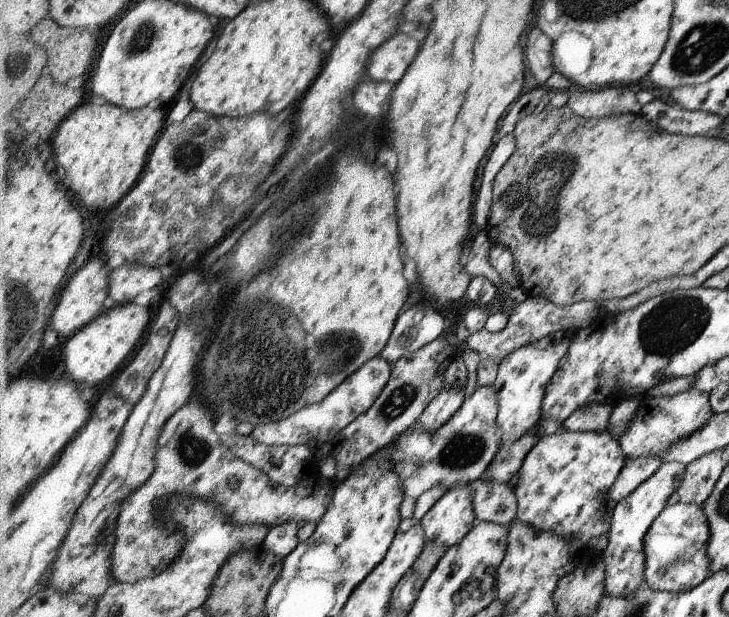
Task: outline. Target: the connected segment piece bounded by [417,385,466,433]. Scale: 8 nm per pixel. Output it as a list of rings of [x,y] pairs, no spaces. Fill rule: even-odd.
[[[446,385],[438,396],[427,406],[426,412],[419,418],[417,425],[428,433],[435,433],[454,416],[454,413],[466,400],[464,389],[448,389]]]

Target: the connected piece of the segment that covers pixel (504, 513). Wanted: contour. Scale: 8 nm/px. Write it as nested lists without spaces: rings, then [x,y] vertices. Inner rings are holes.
[[[476,479],[471,482],[474,491],[473,512],[475,520],[500,523],[508,528],[517,518],[517,498],[507,484]]]

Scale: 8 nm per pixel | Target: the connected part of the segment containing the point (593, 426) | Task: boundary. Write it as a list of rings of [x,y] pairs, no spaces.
[[[593,404],[576,411],[562,423],[562,428],[576,432],[601,433],[607,430],[613,406]]]

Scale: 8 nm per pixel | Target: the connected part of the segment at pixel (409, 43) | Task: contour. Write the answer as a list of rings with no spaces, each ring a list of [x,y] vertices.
[[[402,32],[396,34],[396,38],[390,38],[380,50],[376,50],[376,54],[372,54],[368,76],[376,82],[398,82],[418,54],[418,48],[420,44],[414,38]]]

